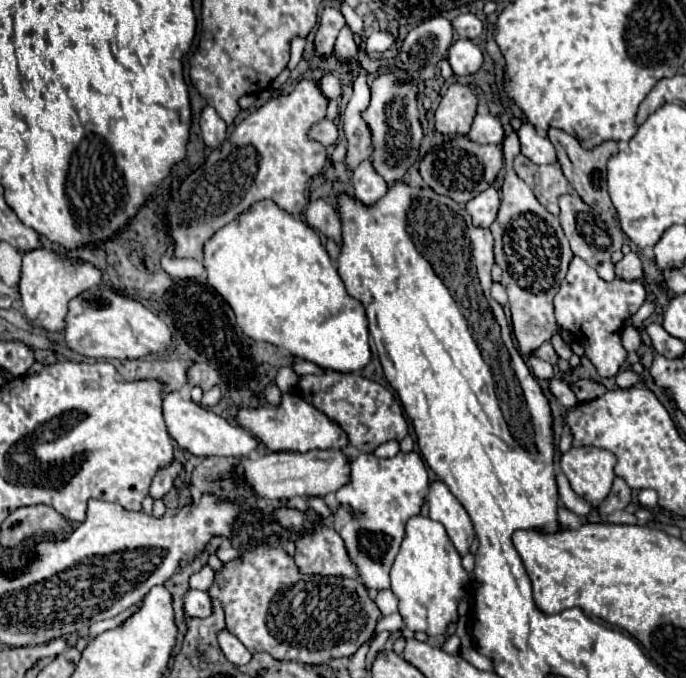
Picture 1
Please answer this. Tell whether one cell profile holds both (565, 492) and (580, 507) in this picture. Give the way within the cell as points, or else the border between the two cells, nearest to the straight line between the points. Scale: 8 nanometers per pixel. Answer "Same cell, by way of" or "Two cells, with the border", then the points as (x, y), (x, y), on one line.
Same cell, by way of (573, 501)

